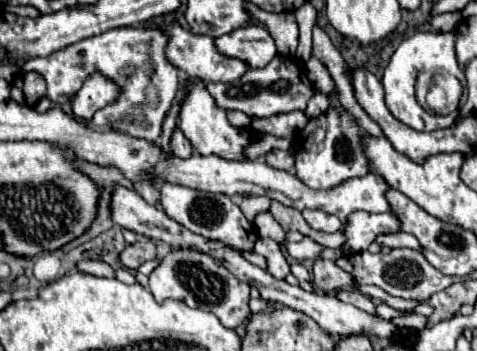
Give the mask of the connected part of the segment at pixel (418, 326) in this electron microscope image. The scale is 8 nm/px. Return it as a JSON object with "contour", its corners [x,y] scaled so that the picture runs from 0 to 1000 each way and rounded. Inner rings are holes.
{"contour":[[[866,895],[822,906],[820,915],[839,932],[853,932],[874,943],[885,943],[893,932],[895,903],[887,897]]]}

